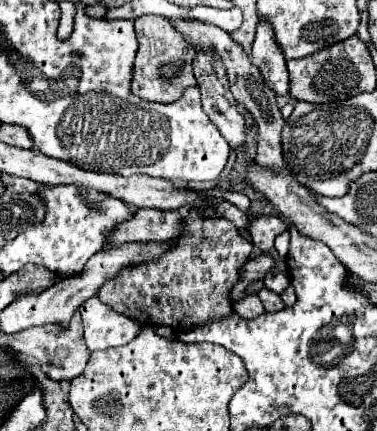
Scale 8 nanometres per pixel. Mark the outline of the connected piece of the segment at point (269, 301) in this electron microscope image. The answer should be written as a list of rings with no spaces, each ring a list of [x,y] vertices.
[[[261,289],[257,295],[259,295],[265,311],[273,311],[273,313],[275,313],[275,311],[281,311],[281,309],[285,307],[283,301],[281,301],[281,297],[279,297],[277,293],[271,293],[271,291],[267,291],[267,289]]]

